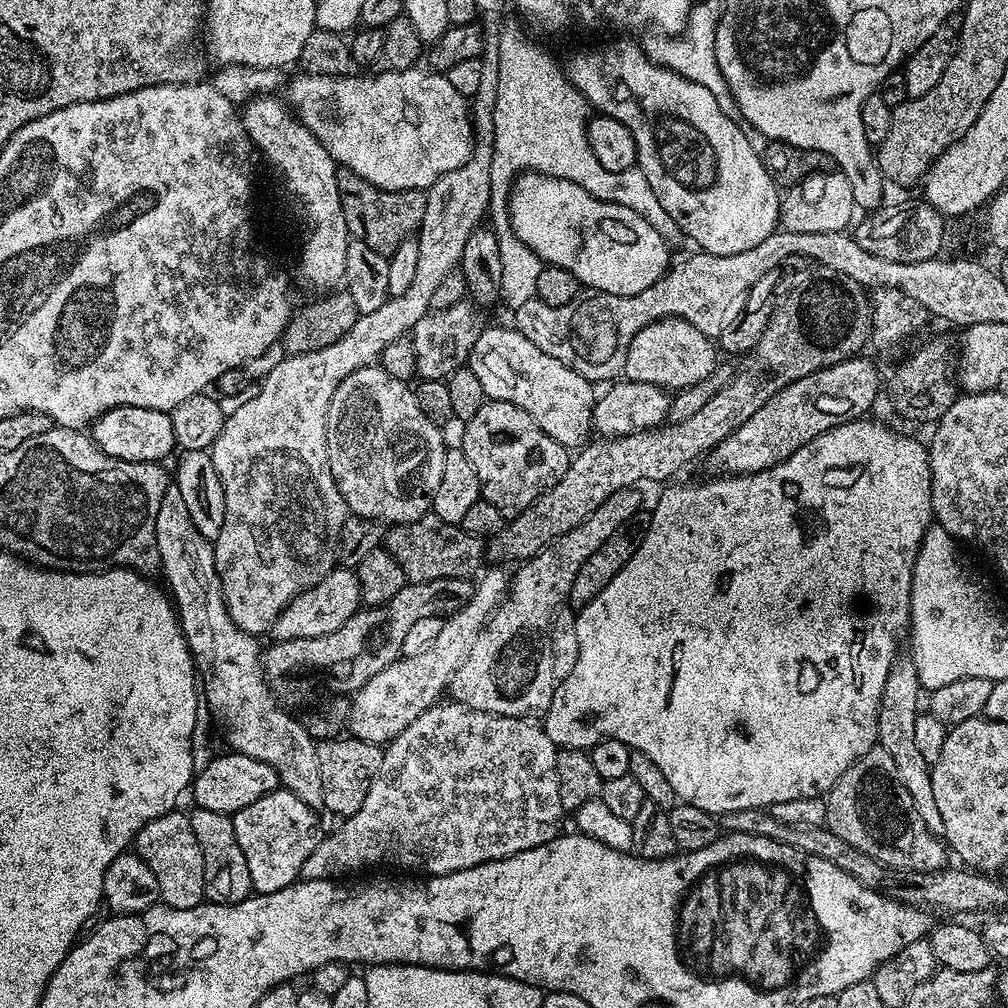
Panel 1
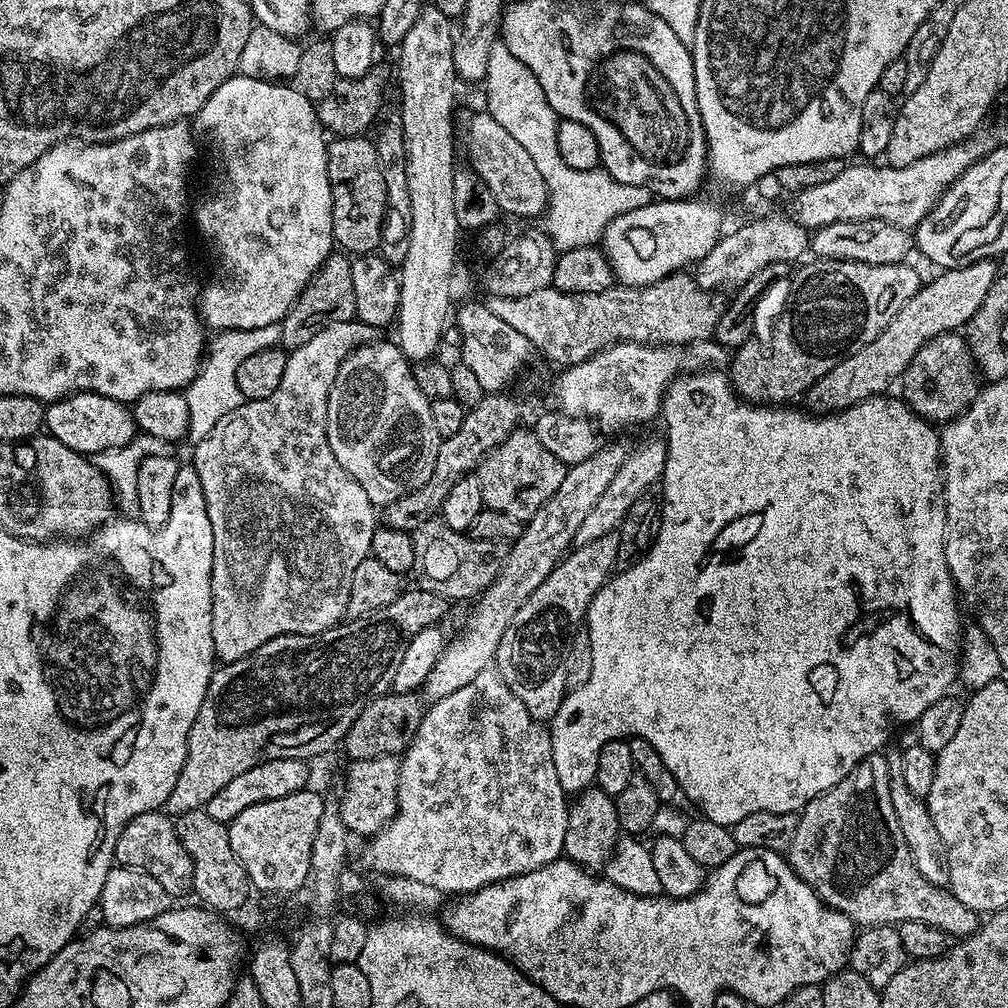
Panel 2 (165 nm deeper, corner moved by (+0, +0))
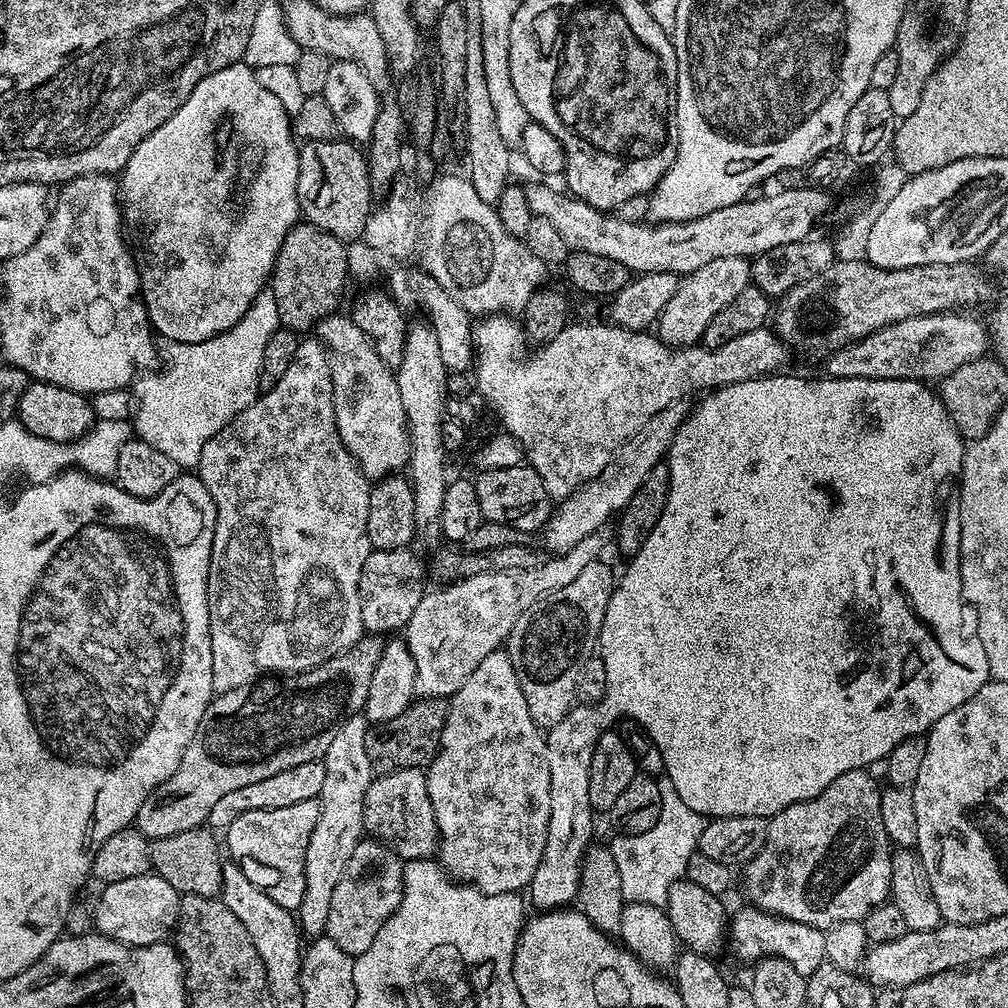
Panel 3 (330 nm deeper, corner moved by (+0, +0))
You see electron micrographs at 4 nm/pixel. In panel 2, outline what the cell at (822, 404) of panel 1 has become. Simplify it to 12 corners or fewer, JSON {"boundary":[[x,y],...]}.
{"boundary":[[997,261],[943,269],[858,354],[806,393],[816,414],[885,395],[943,332],[963,329]]}

